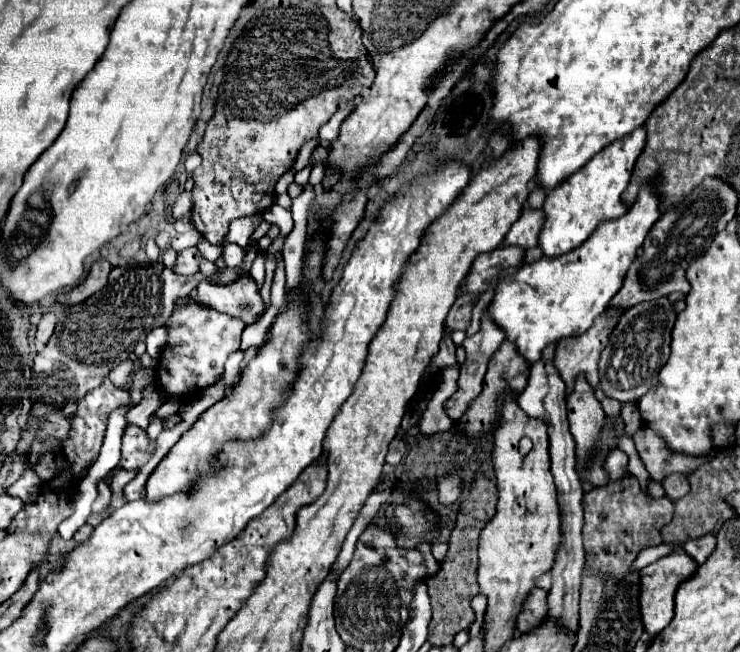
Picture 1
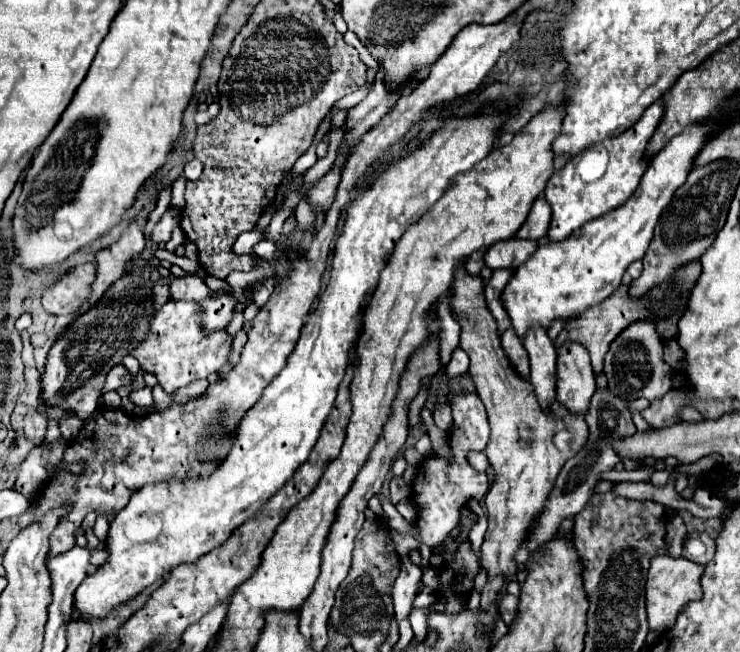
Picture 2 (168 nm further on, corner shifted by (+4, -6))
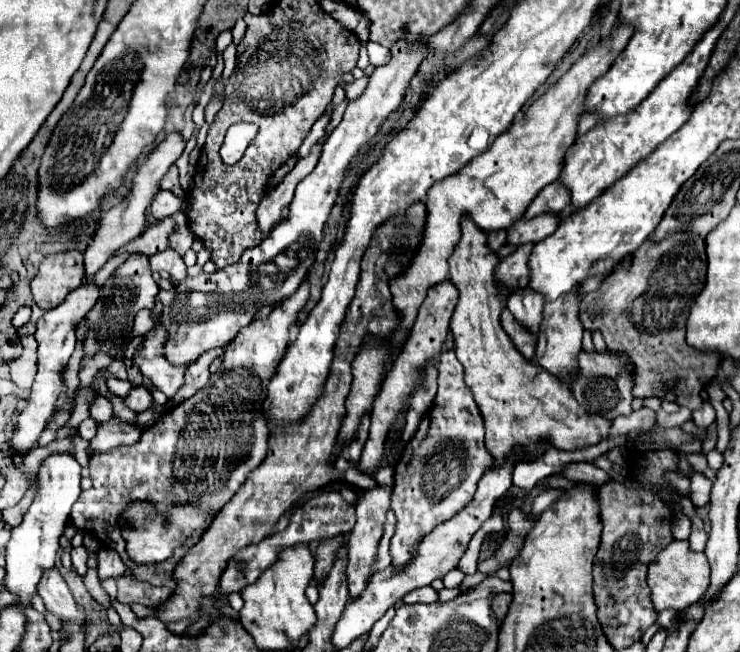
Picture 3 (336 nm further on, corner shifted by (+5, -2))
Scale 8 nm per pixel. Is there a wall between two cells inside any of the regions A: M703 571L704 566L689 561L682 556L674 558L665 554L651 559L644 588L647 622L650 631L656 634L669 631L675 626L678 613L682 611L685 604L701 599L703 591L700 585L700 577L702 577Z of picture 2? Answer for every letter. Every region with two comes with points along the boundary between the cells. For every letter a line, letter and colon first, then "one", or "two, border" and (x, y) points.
A: one

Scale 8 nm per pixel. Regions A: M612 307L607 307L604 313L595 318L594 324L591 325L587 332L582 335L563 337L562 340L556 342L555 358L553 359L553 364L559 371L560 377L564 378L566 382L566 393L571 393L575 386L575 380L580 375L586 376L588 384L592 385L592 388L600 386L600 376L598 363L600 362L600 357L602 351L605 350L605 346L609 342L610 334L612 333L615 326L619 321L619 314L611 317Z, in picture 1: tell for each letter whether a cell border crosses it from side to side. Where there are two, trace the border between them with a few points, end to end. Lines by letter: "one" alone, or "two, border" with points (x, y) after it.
A: one

